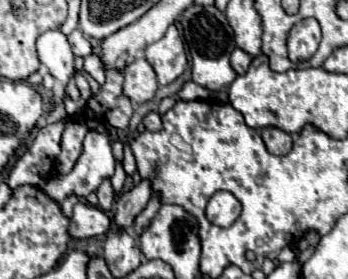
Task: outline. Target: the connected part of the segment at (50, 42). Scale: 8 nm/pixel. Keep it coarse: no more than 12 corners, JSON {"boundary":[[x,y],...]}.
{"boundary":[[59,29],[37,39],[39,61],[63,85],[73,77],[73,53]]}

